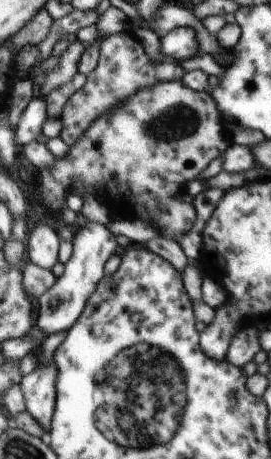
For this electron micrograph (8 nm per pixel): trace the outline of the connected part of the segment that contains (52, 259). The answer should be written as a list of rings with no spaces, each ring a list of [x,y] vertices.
[[[40,223],[26,241],[32,263],[47,270],[52,270],[59,263],[59,251],[61,251],[59,231],[52,227],[53,224]]]

